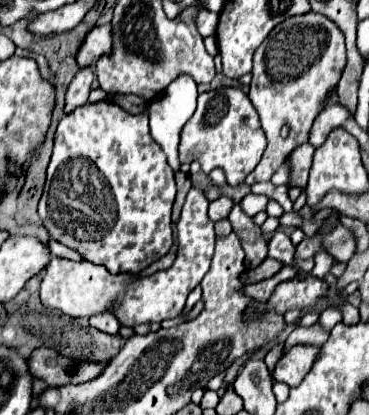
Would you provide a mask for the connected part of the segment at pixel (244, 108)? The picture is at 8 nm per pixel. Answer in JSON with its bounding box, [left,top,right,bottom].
[179,87,267,185]

